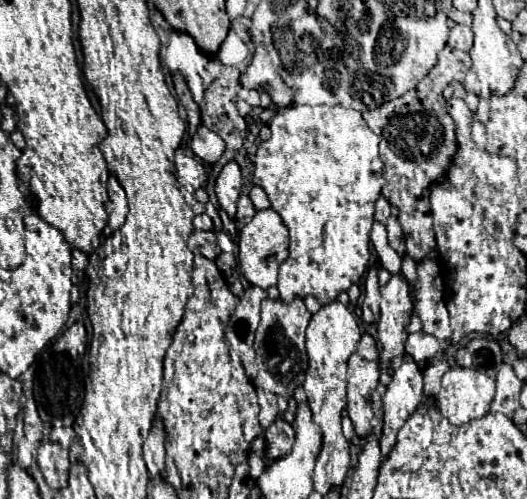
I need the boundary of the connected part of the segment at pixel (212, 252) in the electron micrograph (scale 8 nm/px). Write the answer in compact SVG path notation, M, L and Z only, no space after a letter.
M195 231L193 239L197 243L197 253L199 255L203 255L207 259L217 259L219 257L221 249L217 245L217 237L215 237L213 231L205 231L205 233L203 231Z

